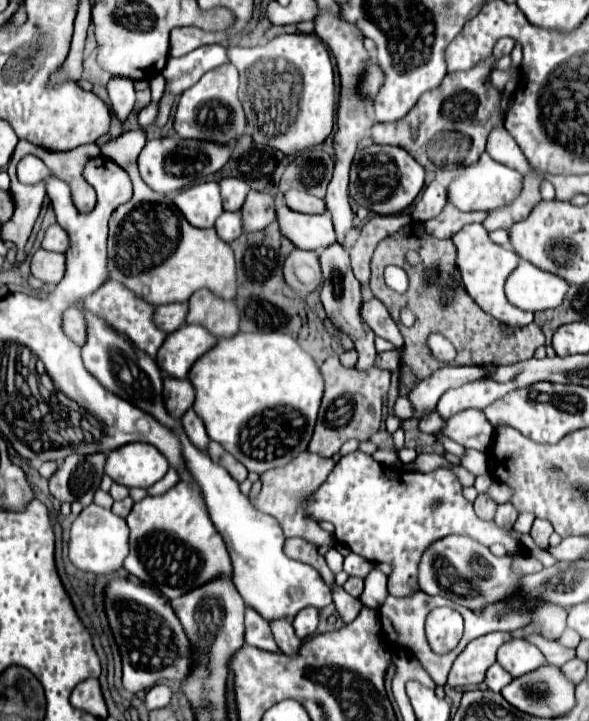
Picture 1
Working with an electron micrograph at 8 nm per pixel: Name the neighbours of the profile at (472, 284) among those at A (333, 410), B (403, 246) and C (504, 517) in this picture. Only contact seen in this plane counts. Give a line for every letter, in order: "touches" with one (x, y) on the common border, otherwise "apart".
A: apart
B: touches (481, 307)
C: apart

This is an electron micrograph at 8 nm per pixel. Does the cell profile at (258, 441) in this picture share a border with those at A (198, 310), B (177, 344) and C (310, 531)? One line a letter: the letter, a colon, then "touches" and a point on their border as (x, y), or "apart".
A: touches (228, 337)
B: touches (199, 357)
C: touches (282, 465)

